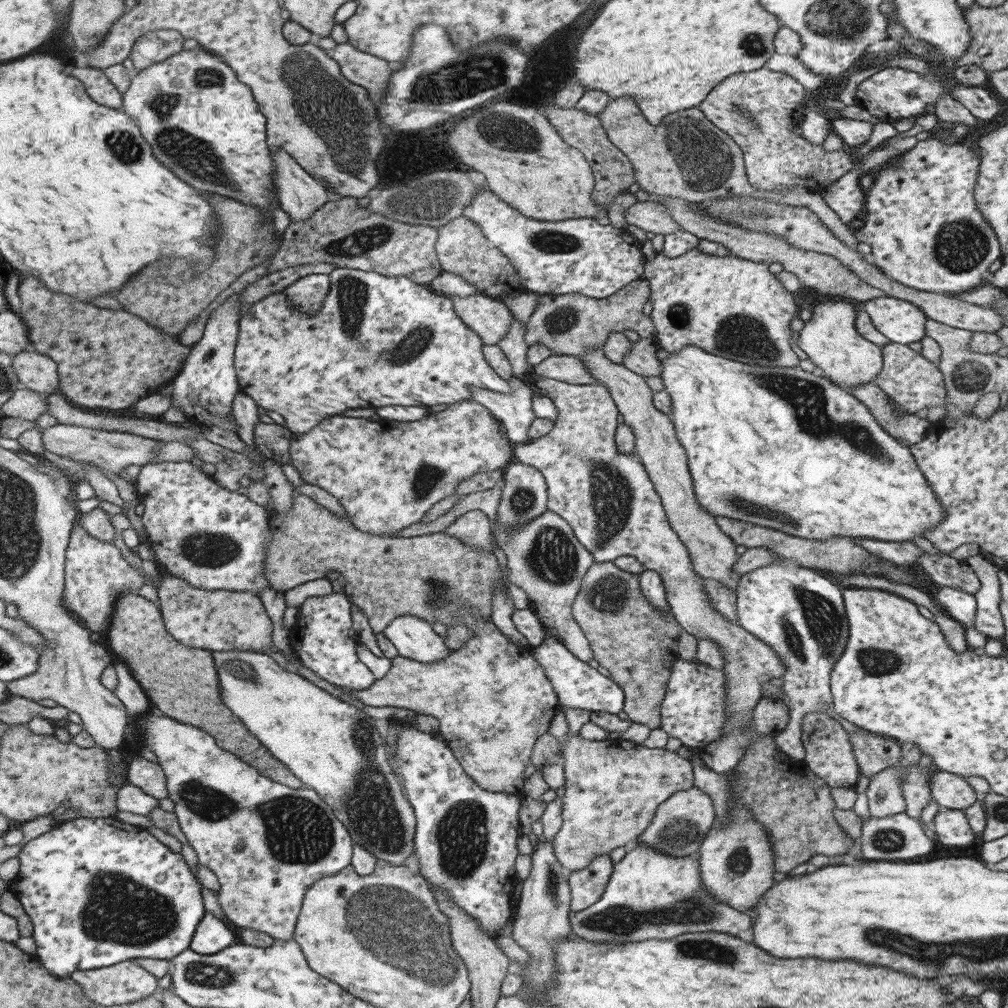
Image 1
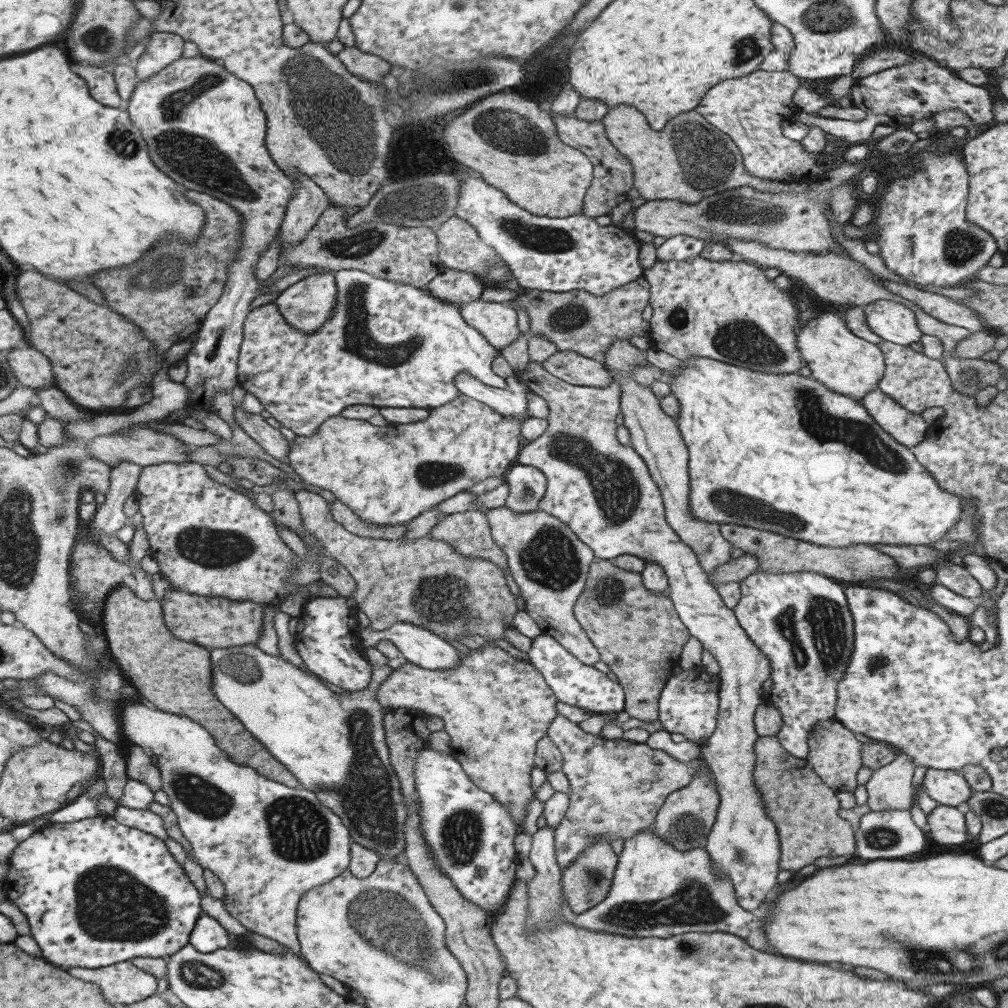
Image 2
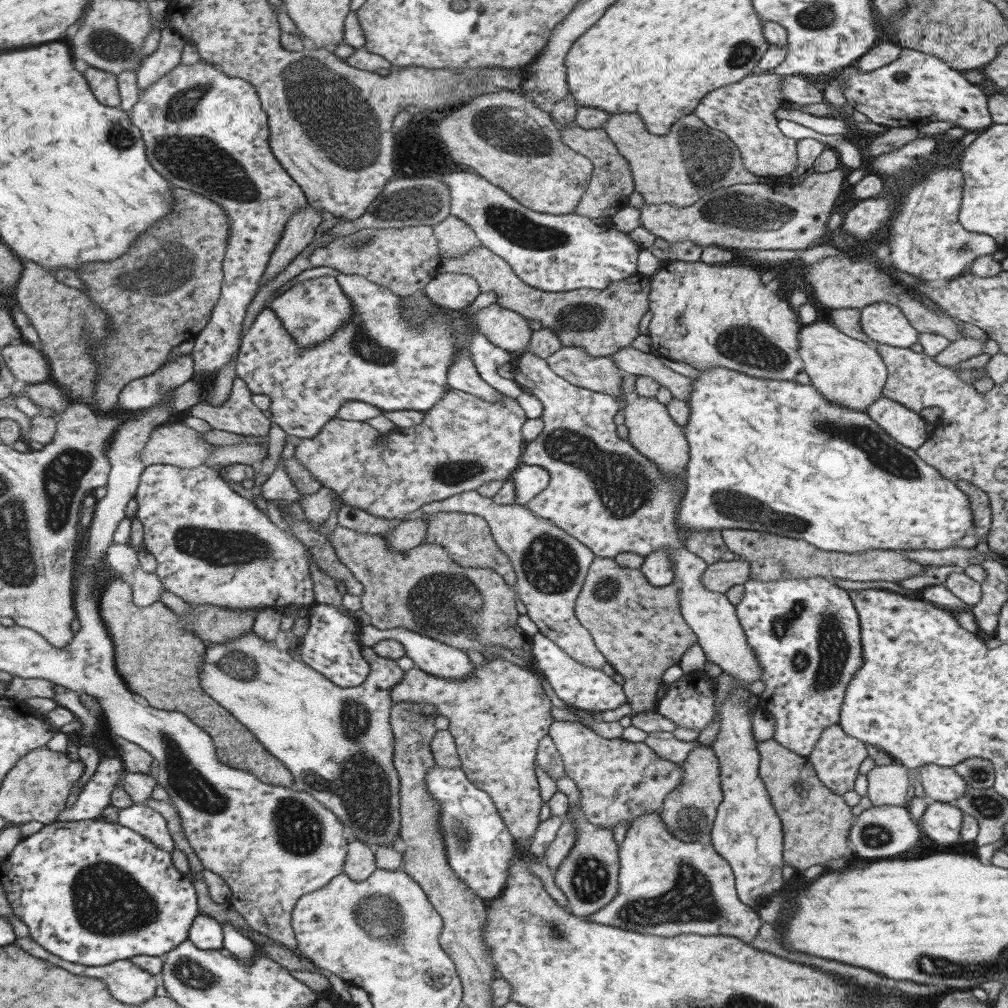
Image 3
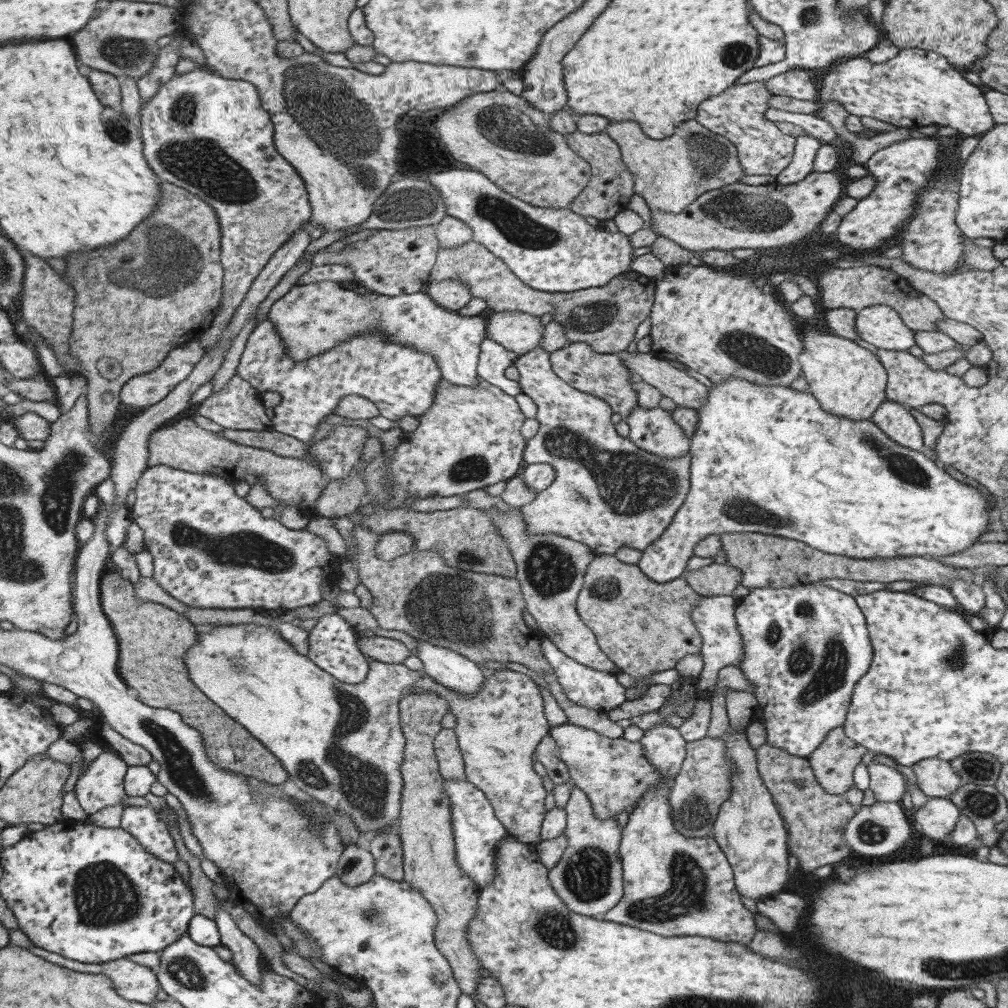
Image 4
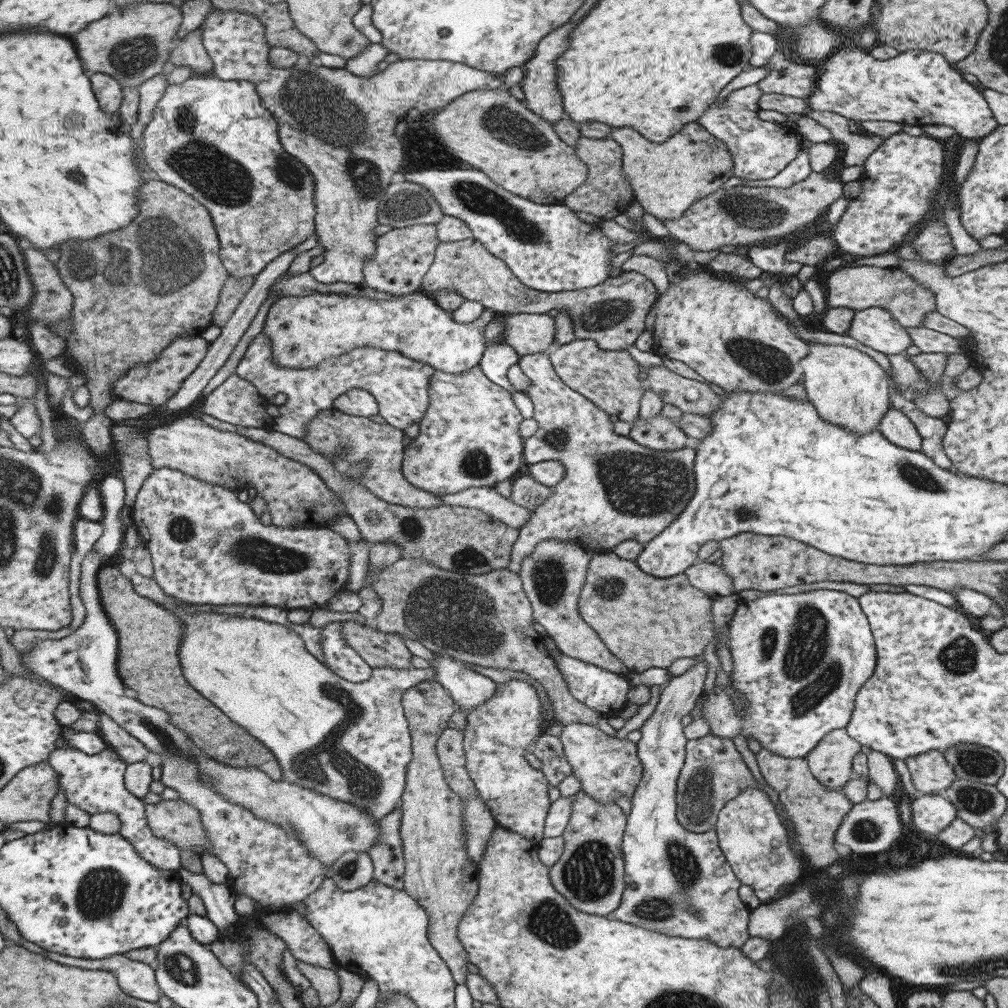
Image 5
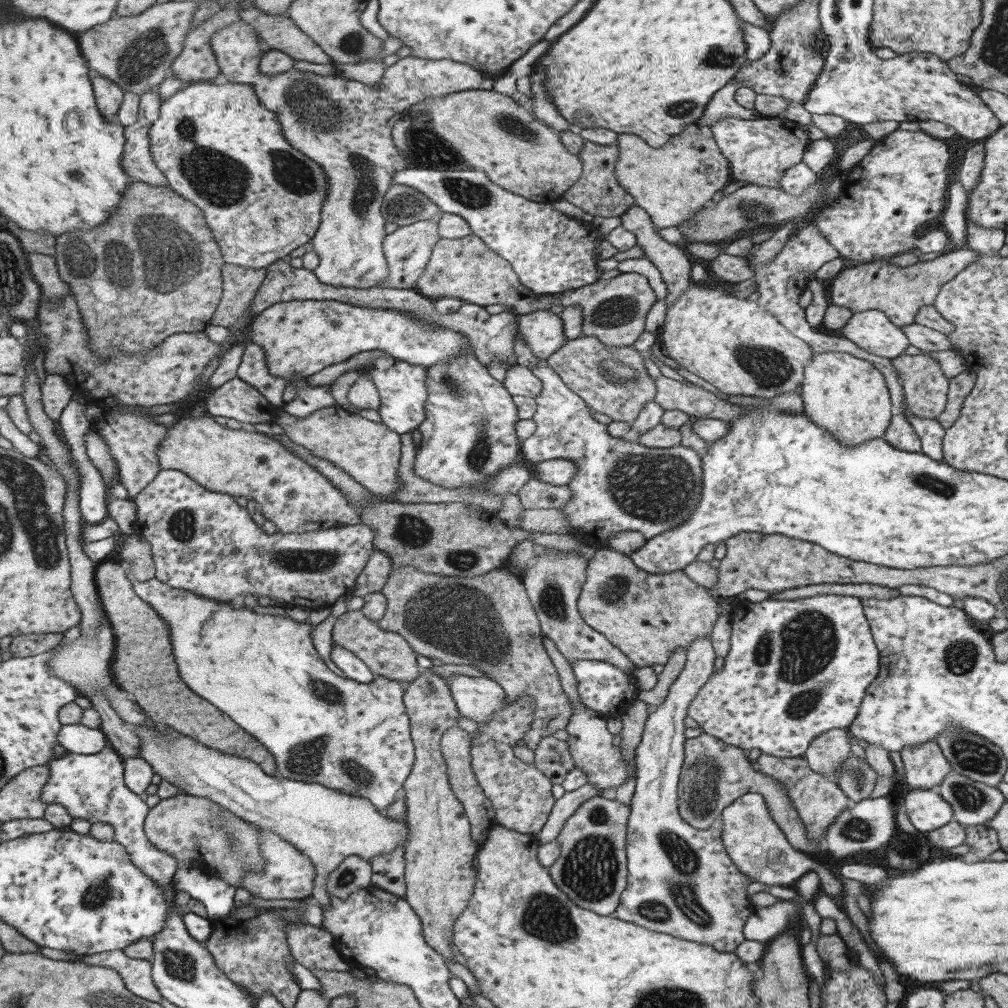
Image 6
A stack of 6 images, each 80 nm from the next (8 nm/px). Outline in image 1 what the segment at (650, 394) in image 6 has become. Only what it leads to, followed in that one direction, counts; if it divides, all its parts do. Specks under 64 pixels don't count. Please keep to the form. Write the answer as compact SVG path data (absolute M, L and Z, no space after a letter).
M549 355L533 368L537 376L551 378L572 385L595 385L595 378L581 364L582 360L571 355Z

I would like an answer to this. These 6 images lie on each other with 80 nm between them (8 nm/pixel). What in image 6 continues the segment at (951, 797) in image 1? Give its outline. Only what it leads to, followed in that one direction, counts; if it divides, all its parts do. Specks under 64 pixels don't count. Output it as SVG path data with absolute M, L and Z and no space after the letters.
M935 742L905 746L899 751L905 782L911 789L939 786L952 770Z

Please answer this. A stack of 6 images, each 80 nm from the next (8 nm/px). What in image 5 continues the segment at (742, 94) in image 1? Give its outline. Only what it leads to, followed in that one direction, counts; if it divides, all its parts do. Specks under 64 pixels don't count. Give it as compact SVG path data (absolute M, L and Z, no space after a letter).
M756 84L744 86L730 92L725 97L724 102L718 102L717 100L711 103L705 109L705 112L696 119L709 134L712 134L726 146L728 153L731 155L733 176L737 176L737 178L757 180L774 177L791 162L791 159L796 157L798 148L800 148L801 138L798 132L790 130L782 123L773 123L757 117L757 111L759 110L757 99L761 96L761 93Z

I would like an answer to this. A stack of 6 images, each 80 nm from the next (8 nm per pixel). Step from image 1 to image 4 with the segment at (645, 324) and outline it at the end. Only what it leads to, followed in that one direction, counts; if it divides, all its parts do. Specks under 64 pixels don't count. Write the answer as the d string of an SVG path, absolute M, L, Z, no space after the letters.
M474 241L465 242L465 244L459 246L458 248L439 248L438 262L434 266L434 269L431 270L430 280L431 282L439 282L445 279L447 279L447 281L461 281L463 284L466 284L469 287L469 290L471 290L471 295L473 295L473 298L477 298L483 301L485 307L491 311L520 311L523 312L523 314L529 314L533 317L540 317L544 314L550 314L552 315L553 321L562 322L561 326L564 327L564 336L567 337L567 344L572 342L584 342L587 343L595 352L601 354L619 354L619 352L625 351L627 345L631 342L631 340L633 340L633 336L635 336L635 330L637 330L637 326L639 326L639 324L641 324L641 322L643 322L647 316L650 316L650 307L653 301L654 290L654 282L645 276L640 276L639 274L631 271L613 278L611 281L606 282L603 286L600 287L574 290L574 292L571 293L541 293L540 291L536 291L529 286L525 286L521 281L519 281L519 279L516 278L515 275L511 273L511 271L509 271L509 269L507 269L507 266L501 260L499 260L499 258L496 258L494 254L489 253L487 249Z

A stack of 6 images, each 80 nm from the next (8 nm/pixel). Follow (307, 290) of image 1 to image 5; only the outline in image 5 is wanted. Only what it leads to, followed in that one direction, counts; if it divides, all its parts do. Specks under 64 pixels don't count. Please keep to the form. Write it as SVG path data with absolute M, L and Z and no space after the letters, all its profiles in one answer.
M423 292L381 301L315 293L280 298L271 306L262 332L272 340L275 365L279 367L315 369L334 356L343 356L360 346L374 346L459 376L478 365L484 351L482 328L493 316L493 310L484 308L477 320L459 324Z

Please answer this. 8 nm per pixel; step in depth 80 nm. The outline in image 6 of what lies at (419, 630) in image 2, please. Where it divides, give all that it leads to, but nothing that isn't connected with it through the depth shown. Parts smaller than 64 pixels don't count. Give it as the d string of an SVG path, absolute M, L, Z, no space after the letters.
M451 675L446 681L458 714L477 725L489 721L506 702L503 689L490 678Z

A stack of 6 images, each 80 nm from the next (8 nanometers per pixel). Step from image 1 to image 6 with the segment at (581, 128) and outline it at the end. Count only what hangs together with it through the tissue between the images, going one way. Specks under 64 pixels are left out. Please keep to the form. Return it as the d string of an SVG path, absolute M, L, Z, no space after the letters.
M584 141L577 158L581 161L582 171L577 181L575 181L563 194L562 198L588 212L592 216L620 217L633 202L633 197L623 190L622 186L615 180L614 164L618 159L618 148L614 144L595 144Z

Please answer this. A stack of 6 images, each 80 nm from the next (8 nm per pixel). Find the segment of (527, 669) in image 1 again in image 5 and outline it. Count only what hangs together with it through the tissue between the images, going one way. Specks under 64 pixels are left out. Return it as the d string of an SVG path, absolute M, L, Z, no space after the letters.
M521 680L497 684L491 698L465 713L466 725L461 731L465 770L478 796L497 826L526 839L540 840L550 807L548 783L540 770L524 759L546 729L541 723L542 708L535 689Z

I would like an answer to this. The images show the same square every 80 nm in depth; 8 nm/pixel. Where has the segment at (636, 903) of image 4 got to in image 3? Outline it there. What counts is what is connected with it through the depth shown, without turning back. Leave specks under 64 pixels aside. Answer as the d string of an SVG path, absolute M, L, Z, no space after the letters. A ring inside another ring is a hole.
M649 732L643 743L657 755L669 762L681 763L697 748L697 742L683 743L673 738L671 732ZM660 810L651 811L650 813L642 814L640 817L633 818L626 829L623 842L619 844L618 861L620 867L618 870L618 889L616 895L605 906L603 906L603 908L600 908L593 914L585 916L584 919L587 919L589 922L609 925L641 934L652 934L659 937L673 937L678 934L699 934L701 936L715 936L716 934L721 934L723 936L733 936L744 943L749 943L749 940L757 934L757 930L759 930L759 927L762 925L760 917L756 911L750 909L746 904L743 904L738 899L736 889L734 888L734 876L727 861L724 861L723 858L719 856L719 853L713 850L713 846L711 846L709 841L707 844L701 844L701 842L683 843L678 838L675 838L666 829L666 826L660 817Z

